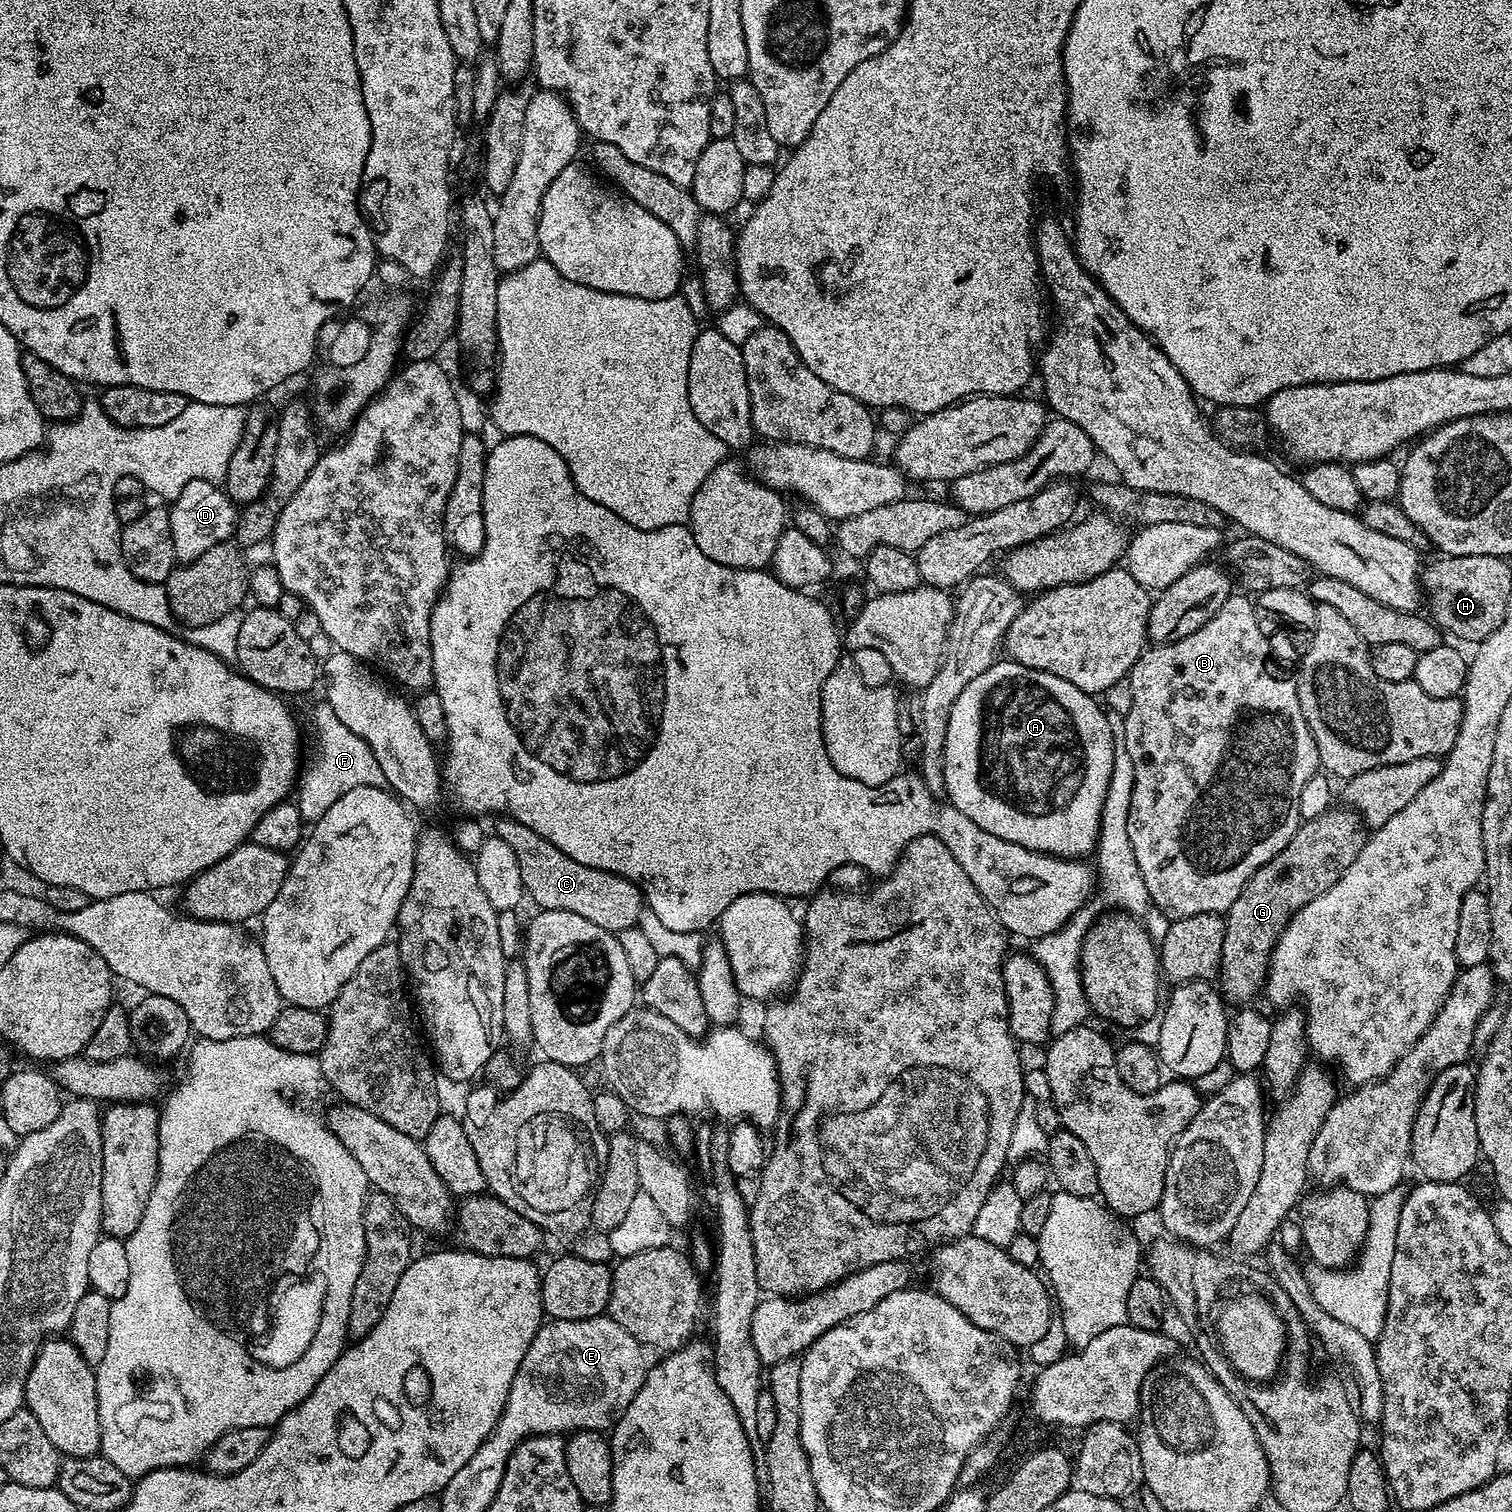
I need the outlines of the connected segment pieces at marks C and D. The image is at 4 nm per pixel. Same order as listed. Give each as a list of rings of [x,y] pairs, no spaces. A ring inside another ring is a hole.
[[[511,818],[497,820],[500,821],[494,828],[494,834],[506,842],[510,850],[514,850],[527,899],[532,899],[537,909],[566,910],[570,914],[579,914],[586,918],[586,922],[594,922],[594,926],[602,926],[602,930],[613,934],[639,925],[640,916],[646,910],[646,901],[637,884],[618,874],[574,862],[570,854],[562,854],[554,842],[546,842],[542,834],[534,834],[534,830],[522,826],[522,822]]]
[[[194,479],[182,488],[169,507],[170,530],[173,535],[175,556],[179,563],[196,561],[210,547],[225,543],[235,533],[238,519],[237,505],[223,487],[215,481]]]

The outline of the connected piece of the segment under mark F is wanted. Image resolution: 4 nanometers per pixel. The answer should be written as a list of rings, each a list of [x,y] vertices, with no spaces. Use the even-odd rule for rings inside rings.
[[[326,700],[320,701],[314,712],[314,728],[316,730],[316,752],[307,770],[301,775],[296,803],[305,821],[315,822],[320,820],[326,810],[334,806],[343,794],[358,786],[374,786],[381,788],[386,786],[385,775],[374,758],[370,746],[364,739],[359,738],[352,730],[347,729],[338,719],[338,714]]]

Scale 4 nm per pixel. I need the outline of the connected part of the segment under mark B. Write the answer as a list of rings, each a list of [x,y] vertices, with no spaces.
[[[1228,596],[1226,602],[1222,602],[1222,610],[1218,610],[1218,614],[1214,614],[1206,626],[1194,630],[1194,634],[1186,634],[1186,638],[1170,640],[1167,644],[1145,647],[1130,673],[1134,703],[1122,717],[1122,739],[1126,742],[1130,762],[1134,762],[1134,794],[1130,794],[1130,818],[1126,818],[1126,834],[1130,834],[1130,846],[1134,846],[1134,858],[1138,858],[1138,870],[1142,870],[1149,901],[1172,920],[1186,918],[1190,914],[1227,914],[1230,906],[1234,906],[1234,898],[1242,894],[1242,886],[1246,886],[1248,879],[1259,868],[1266,866],[1274,854],[1285,848],[1290,838],[1294,838],[1302,823],[1298,814],[1298,794],[1302,794],[1302,786],[1306,786],[1306,782],[1310,782],[1310,778],[1321,771],[1318,746],[1310,734],[1310,726],[1306,726],[1306,718],[1302,718],[1295,679],[1288,677],[1287,680],[1283,666],[1276,664],[1272,648],[1260,629],[1261,617],[1257,605],[1253,601],[1251,604],[1247,600],[1249,597],[1244,596]]]

